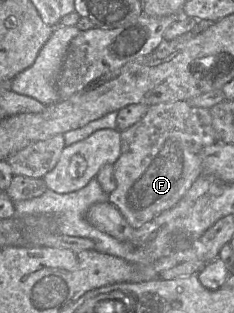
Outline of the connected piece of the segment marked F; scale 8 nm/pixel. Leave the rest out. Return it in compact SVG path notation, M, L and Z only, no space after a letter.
M186 100L150 105L137 123L121 131L121 152L113 164L115 189L106 201L114 205L127 223L138 229L174 206L202 174L202 152L216 142L210 109L191 106Z

